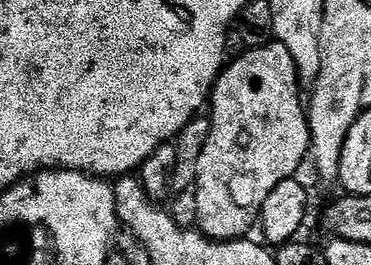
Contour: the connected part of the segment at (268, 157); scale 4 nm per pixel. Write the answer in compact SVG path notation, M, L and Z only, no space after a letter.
M270 42L264 44L261 48L250 48L248 50L242 51L242 56L238 58L238 60L230 59L228 63L226 63L225 67L222 68L220 76L217 78L216 84L213 86L213 91L211 93L211 109L213 108L213 112L211 111L211 115L209 116L209 121L211 122L211 134L207 138L207 146L203 146L203 154L199 154L199 170L197 171L197 182L195 185L195 191L197 194L197 201L199 202L199 210L197 211L197 222L196 227L202 232L205 236L208 236L211 240L239 240L250 235L249 232L254 231L255 225L258 223L261 207L263 206L263 202L267 202L267 194L271 194L271 190L275 190L275 186L279 186L279 182L283 182L284 180L292 180L294 177L298 175L297 171L301 168L301 163L304 160L307 160L307 157L311 152L311 145L309 142L309 118L307 115L306 105L303 103L303 96L301 100L301 91L303 91L302 85L299 83L297 78L297 67L295 66L295 58L291 58L291 54L287 51L287 46L283 46L282 44L276 42Z

